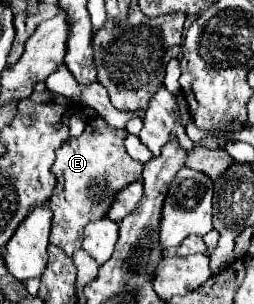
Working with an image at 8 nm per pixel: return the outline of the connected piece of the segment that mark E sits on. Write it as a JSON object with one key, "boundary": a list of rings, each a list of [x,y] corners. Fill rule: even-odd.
{"boundary":[[[89,118],[81,136],[71,136],[67,142],[61,144],[57,160],[51,168],[57,184],[47,202],[53,212],[49,242],[59,246],[67,256],[73,256],[81,248],[83,228],[89,222],[103,220],[115,196],[127,184],[141,180],[141,170],[143,164],[127,154],[123,146],[123,136],[119,132],[109,128],[103,118]]]}

